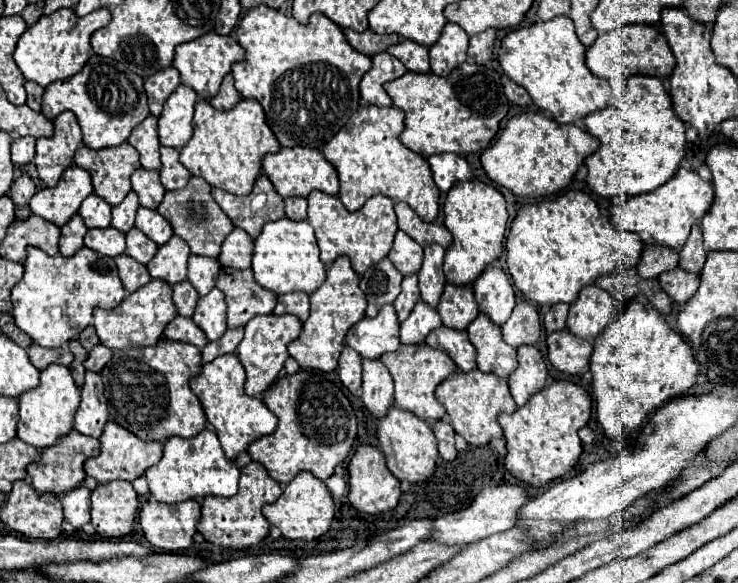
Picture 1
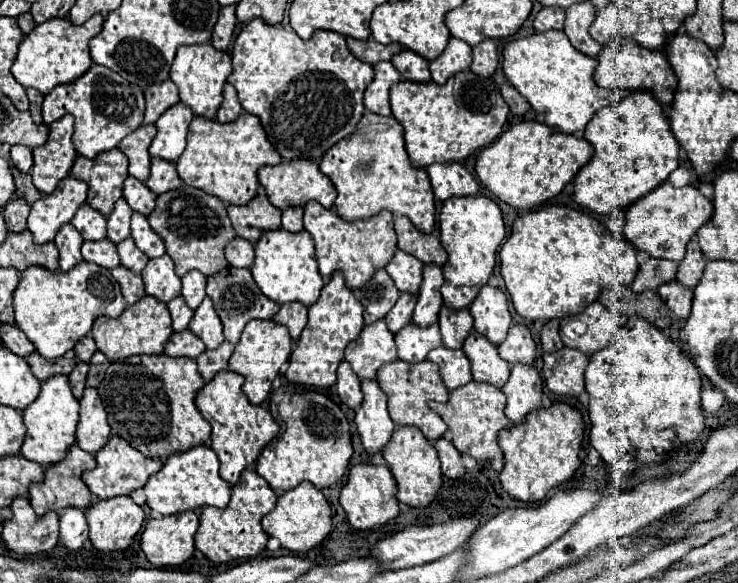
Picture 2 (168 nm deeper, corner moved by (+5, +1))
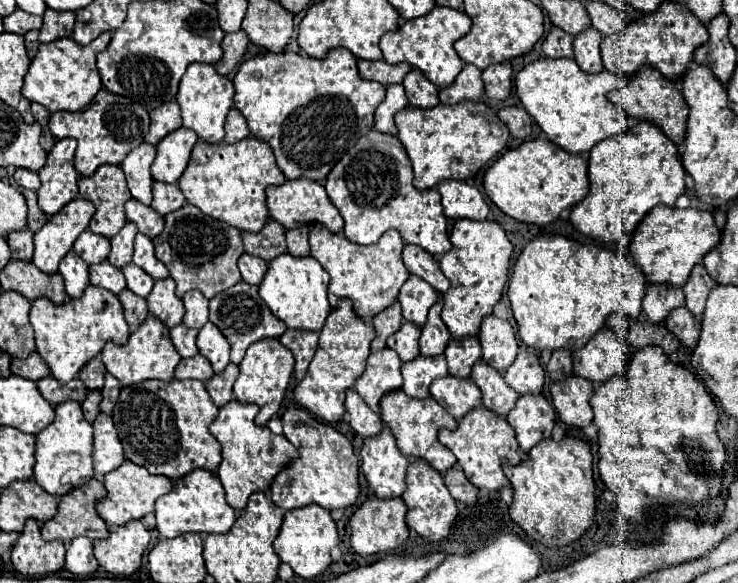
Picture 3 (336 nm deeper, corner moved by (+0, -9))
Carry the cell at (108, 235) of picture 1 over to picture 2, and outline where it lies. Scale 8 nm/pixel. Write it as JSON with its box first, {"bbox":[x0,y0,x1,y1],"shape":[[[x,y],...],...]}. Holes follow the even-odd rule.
{"bbox":[82,239,120,269],"shape":[[[110,239],[84,241],[82,243],[82,257],[86,261],[96,261],[100,267],[106,267],[106,269],[114,269],[120,265],[116,245],[110,243]]]}

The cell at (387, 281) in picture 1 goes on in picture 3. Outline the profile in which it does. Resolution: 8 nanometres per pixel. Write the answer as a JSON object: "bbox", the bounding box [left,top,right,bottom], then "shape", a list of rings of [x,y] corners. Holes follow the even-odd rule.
{"bbox":[371,303,403,353],"shape":[[[393,303],[387,311],[379,313],[375,319],[373,319],[373,327],[375,327],[375,333],[377,337],[373,339],[371,343],[371,353],[377,353],[385,347],[385,341],[389,335],[397,333],[403,325],[403,317],[401,317],[401,305],[399,303]]]}

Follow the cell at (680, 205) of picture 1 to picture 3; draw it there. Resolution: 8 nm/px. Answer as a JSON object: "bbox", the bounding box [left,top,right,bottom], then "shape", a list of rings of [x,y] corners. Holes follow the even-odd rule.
{"bbox":[629,205,721,287],"shape":[[[663,205],[655,207],[631,235],[629,253],[635,265],[643,271],[649,283],[683,287],[693,271],[717,243],[721,241],[721,231],[709,211],[699,209],[667,209]]]}

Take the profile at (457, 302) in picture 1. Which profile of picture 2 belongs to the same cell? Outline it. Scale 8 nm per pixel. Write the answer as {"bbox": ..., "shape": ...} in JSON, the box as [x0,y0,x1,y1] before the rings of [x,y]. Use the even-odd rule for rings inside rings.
{"bbox":[438,305,472,349],"shape":[[[442,305],[438,313],[438,325],[440,325],[444,345],[450,349],[460,349],[464,345],[464,339],[472,331],[472,317],[468,307],[452,309],[448,305]]]}

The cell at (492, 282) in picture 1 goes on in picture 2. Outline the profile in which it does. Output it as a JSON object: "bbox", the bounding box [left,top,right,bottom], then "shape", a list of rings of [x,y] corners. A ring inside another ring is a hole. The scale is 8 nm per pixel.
{"bbox":[470,285,512,343],"shape":[[[484,285],[478,297],[470,305],[470,313],[474,317],[474,329],[490,339],[492,343],[502,343],[506,337],[512,317],[508,307],[508,297],[492,285]]]}

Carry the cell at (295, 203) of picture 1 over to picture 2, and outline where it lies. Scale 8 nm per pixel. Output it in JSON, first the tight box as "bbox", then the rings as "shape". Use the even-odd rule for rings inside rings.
{"bbox":[282,207,302,231],"shape":[[[288,207],[282,211],[282,229],[302,231],[302,207]]]}

